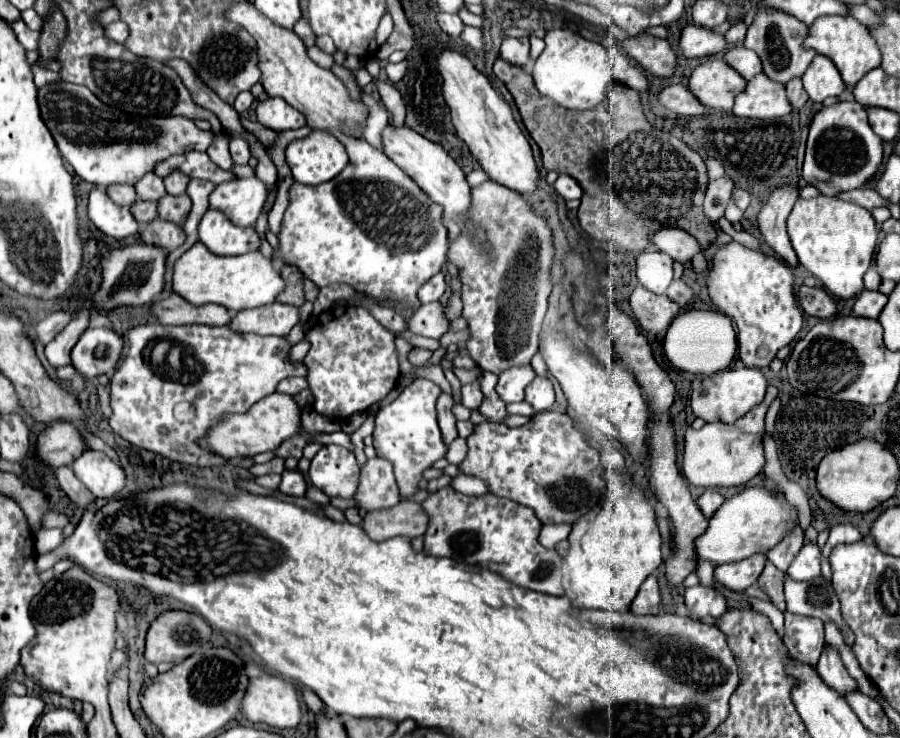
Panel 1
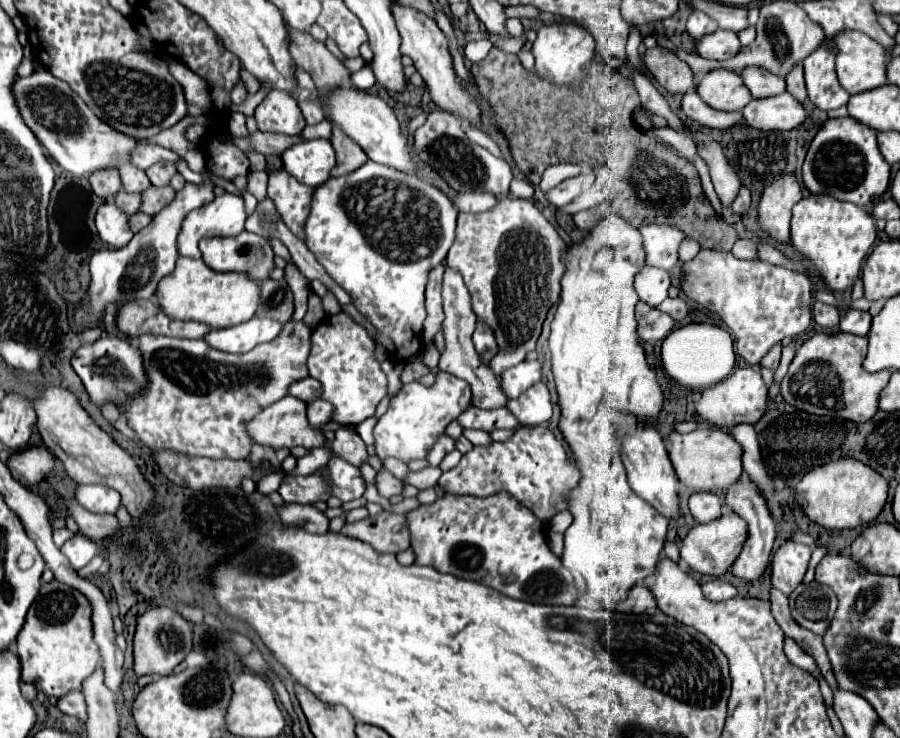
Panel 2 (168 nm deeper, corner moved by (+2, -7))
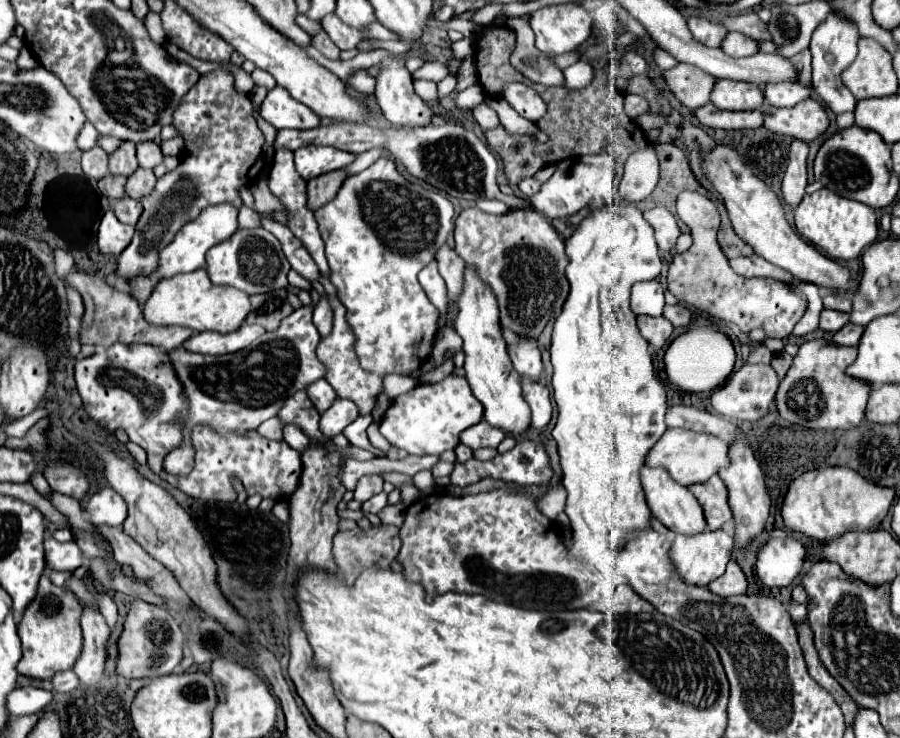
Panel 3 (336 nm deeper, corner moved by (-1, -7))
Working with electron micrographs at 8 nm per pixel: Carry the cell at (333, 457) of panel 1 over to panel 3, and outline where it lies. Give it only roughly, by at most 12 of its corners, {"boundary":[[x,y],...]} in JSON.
{"boundary":[[363,475],[355,499],[363,503],[383,491],[379,475]]}

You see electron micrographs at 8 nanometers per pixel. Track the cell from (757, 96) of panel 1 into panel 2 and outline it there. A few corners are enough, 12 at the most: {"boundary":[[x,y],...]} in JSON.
{"boundary":[[788,91],[752,99],[748,125],[790,131],[804,123],[806,109]]}

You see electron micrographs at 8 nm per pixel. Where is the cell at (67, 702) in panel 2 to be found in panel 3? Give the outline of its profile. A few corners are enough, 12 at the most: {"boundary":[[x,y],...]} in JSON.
{"boundary":[[63,671],[53,679],[53,689],[71,693],[79,679],[73,671]]}

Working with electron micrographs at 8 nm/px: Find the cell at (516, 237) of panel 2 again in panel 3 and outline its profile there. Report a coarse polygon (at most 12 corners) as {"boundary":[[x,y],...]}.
{"boundary":[[463,209],[455,251],[501,327],[537,339],[569,293],[537,209]]}

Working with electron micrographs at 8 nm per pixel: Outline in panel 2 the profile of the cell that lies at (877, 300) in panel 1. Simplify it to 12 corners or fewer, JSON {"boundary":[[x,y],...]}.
{"boundary":[[848,311],[840,321],[842,333],[866,337],[870,313]]}

